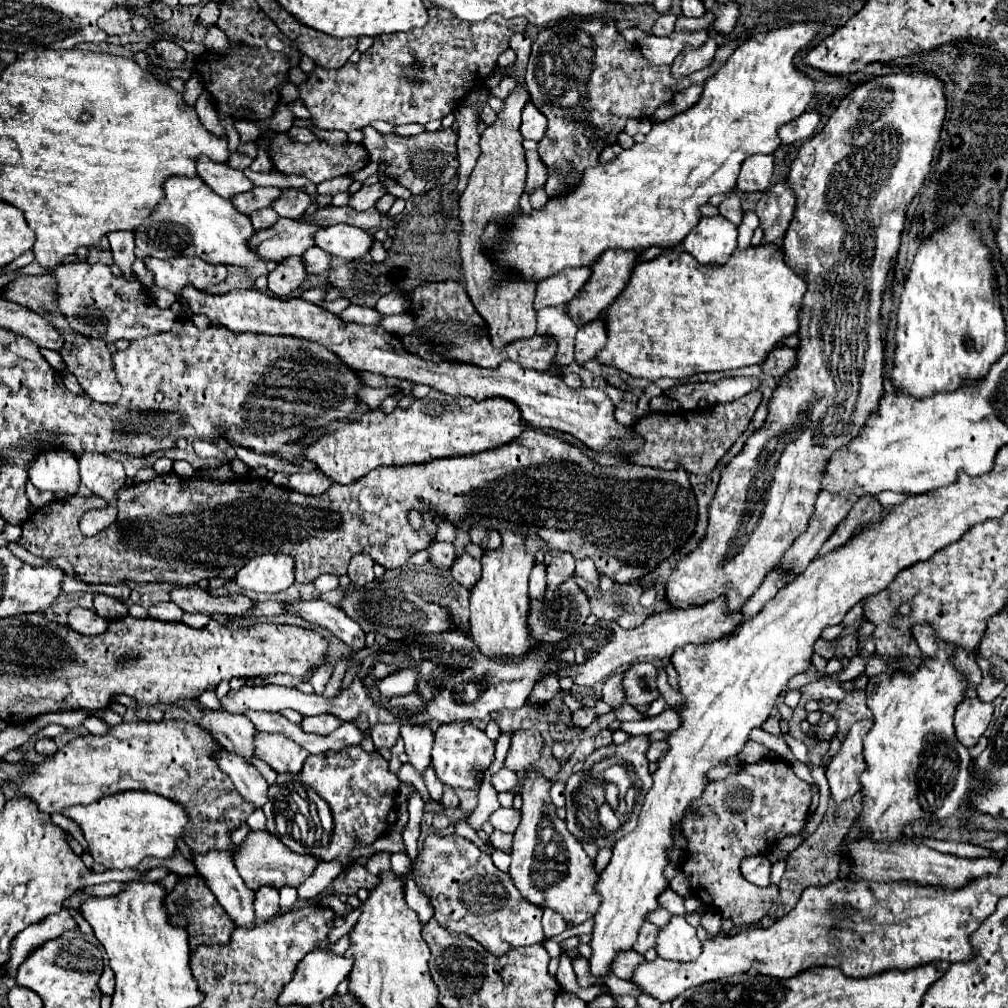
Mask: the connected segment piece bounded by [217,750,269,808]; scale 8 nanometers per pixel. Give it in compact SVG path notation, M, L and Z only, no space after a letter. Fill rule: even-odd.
M227 750L217 754L217 762L219 768L223 768L223 772L227 772L227 776L233 780L239 794L255 808L263 808L263 804L267 802L269 784L267 780L263 780L263 776L255 770L253 764Z

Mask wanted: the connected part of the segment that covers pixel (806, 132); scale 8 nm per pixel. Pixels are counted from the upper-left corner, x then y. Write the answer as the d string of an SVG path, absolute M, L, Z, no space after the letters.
M815 108L805 110L803 116L791 120L791 122L787 122L787 124L783 124L779 128L781 142L783 144L791 144L791 142L797 142L797 140L811 138L813 132L815 132L815 128L817 128L817 124L819 124L819 120L821 120L819 110L815 110Z

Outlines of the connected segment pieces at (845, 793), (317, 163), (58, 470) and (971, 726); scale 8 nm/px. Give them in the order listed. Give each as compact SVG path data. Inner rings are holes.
M859 720L851 726L847 738L841 744L841 750L831 758L827 766L827 782L831 798L835 804L845 802L859 792L859 774L865 770L863 760L863 736L871 730L873 720Z
M273 134L271 142L267 146L267 152L275 164L275 168L283 174L301 174L307 180L311 180L313 184L331 180L335 176L343 176L343 174L353 174L357 170L361 170L363 166L367 166L369 156L367 150L361 144L341 144L341 146L331 146L327 142L313 142L313 144L301 144L289 136L283 134Z
M47 452L39 456L29 468L29 480L39 490L65 492L73 496L79 492L79 462L71 452Z
M965 698L955 710L955 734L957 740L971 748L987 730L993 718L993 704L985 704L979 698Z

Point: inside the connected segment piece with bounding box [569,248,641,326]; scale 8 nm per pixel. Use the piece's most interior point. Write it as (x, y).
(610, 273)

